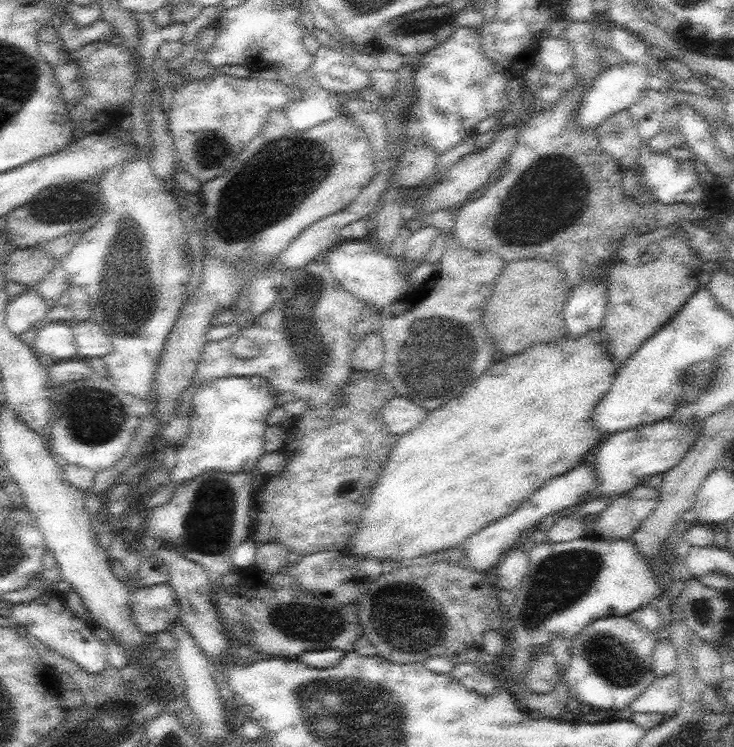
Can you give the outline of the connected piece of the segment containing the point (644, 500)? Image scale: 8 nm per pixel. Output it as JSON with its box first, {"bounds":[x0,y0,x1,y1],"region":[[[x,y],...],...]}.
{"bounds":[590,484,661,539],"region":[[[648,484],[635,486],[631,491],[618,495],[599,518],[590,532],[590,537],[599,539],[626,538],[654,512],[661,501],[659,487]]]}

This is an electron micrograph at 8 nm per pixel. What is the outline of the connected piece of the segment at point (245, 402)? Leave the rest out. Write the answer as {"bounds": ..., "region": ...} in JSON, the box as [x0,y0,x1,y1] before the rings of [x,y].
{"bounds":[170,376,279,484],"region":[[[233,376],[205,382],[193,398],[188,437],[177,449],[177,464],[170,472],[174,484],[186,483],[196,475],[220,471],[233,475],[254,470],[265,453],[268,414],[278,405],[279,392],[264,377]]]}

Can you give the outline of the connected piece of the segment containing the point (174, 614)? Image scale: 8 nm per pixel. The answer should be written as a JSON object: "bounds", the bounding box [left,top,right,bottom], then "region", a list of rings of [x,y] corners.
{"bounds":[130,583,181,636],"region":[[[169,583],[137,588],[130,596],[132,620],[144,636],[170,631],[181,614],[177,594]]]}

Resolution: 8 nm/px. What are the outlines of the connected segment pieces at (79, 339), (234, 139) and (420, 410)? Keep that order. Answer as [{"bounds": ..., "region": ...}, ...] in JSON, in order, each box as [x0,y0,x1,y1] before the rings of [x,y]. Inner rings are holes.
[{"bounds":[73,320,112,358],"region":[[[91,320],[80,321],[73,325],[74,340],[79,356],[96,358],[112,352],[111,334],[107,333],[101,324]]]},{"bounds":[170,70,292,184],"region":[[[216,70],[211,78],[178,83],[171,112],[170,134],[182,168],[202,184],[227,171],[244,148],[260,135],[270,112],[286,108],[292,95],[279,81],[234,78]]]},{"bounds":[381,395,427,437],"region":[[[398,395],[383,406],[381,415],[388,430],[400,437],[425,420],[427,413],[424,407],[411,398]]]}]

